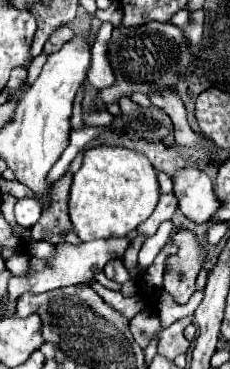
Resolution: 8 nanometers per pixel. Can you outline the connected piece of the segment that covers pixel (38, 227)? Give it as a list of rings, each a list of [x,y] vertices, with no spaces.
[[[66,173],[62,179],[52,183],[50,187],[50,203],[44,207],[42,217],[32,227],[32,241],[48,241],[48,243],[80,243],[78,235],[74,235],[68,211],[66,211],[66,199],[70,193],[72,175]]]

